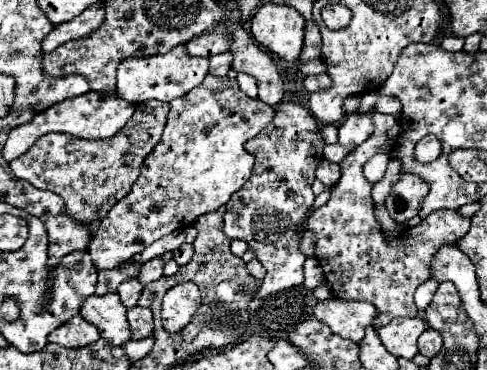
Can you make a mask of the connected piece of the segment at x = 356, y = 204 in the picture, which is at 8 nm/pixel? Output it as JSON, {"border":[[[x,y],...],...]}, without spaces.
{"border":[[[373,114],[375,132],[363,144],[359,144],[341,162],[341,180],[331,188],[331,198],[325,206],[313,210],[307,220],[307,230],[315,232],[315,258],[319,260],[325,280],[335,298],[341,300],[367,300],[377,308],[375,328],[391,322],[397,316],[417,316],[413,292],[431,276],[431,256],[439,252],[443,244],[457,244],[469,232],[469,218],[459,210],[437,210],[429,214],[419,226],[405,228],[393,242],[385,240],[385,234],[375,222],[371,184],[363,176],[363,164],[377,152],[391,152],[399,136],[399,116]]]}

